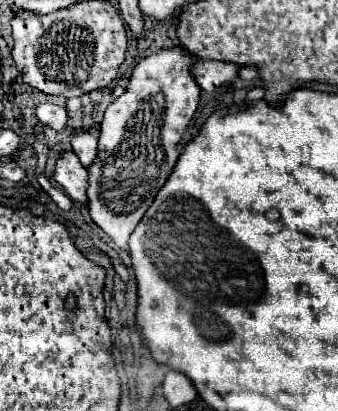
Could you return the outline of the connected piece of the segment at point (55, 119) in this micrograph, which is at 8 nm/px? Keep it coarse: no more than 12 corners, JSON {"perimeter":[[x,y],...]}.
{"perimeter":[[54,103],[38,105],[40,123],[56,133],[68,129],[70,115]]}

